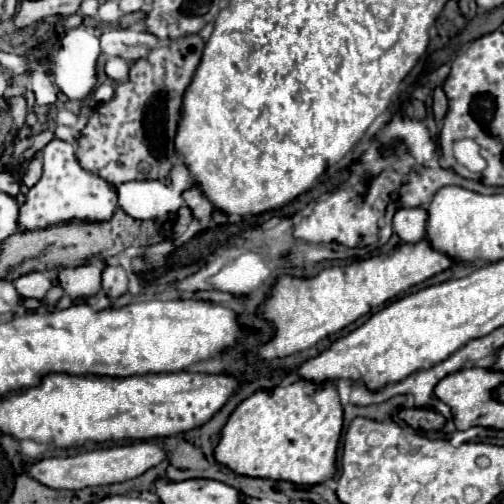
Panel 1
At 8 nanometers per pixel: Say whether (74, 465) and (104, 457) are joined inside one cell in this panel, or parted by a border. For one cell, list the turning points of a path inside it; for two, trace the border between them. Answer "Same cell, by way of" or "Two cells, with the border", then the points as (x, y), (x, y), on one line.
Same cell, by way of (88, 458)

